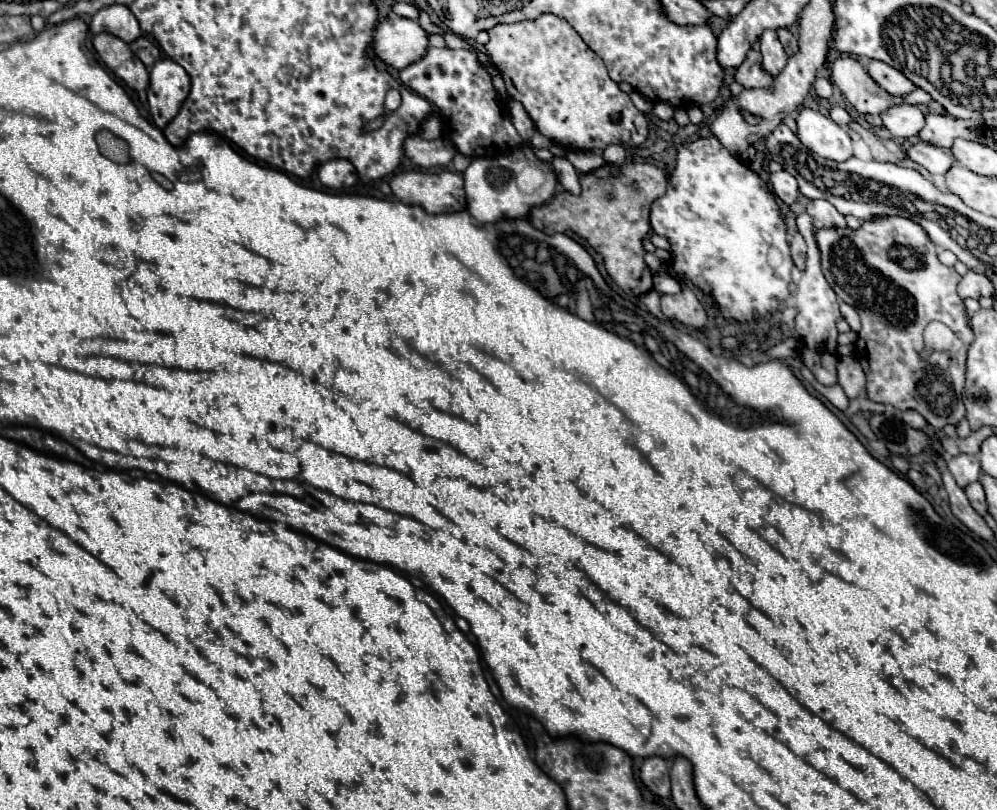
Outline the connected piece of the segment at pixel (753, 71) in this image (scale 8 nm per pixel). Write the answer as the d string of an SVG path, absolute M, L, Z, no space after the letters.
M751 48L747 52L745 62L735 72L735 82L739 82L747 90L751 90L751 88L773 90L773 76L769 76L761 70L761 54L757 48Z

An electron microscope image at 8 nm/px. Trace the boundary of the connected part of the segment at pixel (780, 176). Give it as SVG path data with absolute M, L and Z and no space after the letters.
M781 170L781 172L773 172L771 174L771 188L775 192L775 196L779 200L783 200L785 204L793 204L799 198L799 184L795 180L795 176L791 176L789 172Z

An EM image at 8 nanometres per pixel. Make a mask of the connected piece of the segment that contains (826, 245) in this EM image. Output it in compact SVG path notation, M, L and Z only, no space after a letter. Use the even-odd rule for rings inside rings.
M875 216L865 220L857 230L817 228L815 240L821 250L821 268L829 286L861 316L863 326L857 340L857 360L867 376L867 398L881 404L891 404L899 410L917 410L937 432L941 432L947 424L957 426L965 418L965 414L955 414L955 406L965 384L967 348L973 342L971 318L957 294L957 284L961 280L957 270L939 262L937 246L931 242L927 232L905 216ZM933 320L947 324L963 340L965 346L957 354L931 352L927 360L921 358L925 350L923 330Z

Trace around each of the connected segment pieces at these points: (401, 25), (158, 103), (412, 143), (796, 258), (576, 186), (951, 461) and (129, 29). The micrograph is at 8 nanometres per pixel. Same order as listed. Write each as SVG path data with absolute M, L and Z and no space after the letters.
M389 16L375 28L373 52L393 68L403 70L411 66L427 54L427 48L429 32L423 30L415 20Z
M163 58L151 68L147 98L151 106L151 118L161 130L179 114L189 90L191 80L187 72L171 58Z
M407 138L405 140L405 156L419 164L421 168L435 168L435 166L449 166L457 148L447 138L437 140L423 140L423 138Z
M795 234L791 240L791 254L793 254L793 262L799 270L805 270L805 258L807 258L807 244L803 240L801 234Z
M559 156L559 158L553 158L553 168L557 170L557 178L559 178L561 186L567 192L579 196L581 194L581 182L579 182L579 174L577 174L575 166L569 160L565 160L565 158Z
M959 454L959 456L953 456L953 458L947 458L947 468L961 488L979 480L979 474L981 474L979 458L969 456L969 454Z
M115 4L115 6L107 6L103 10L99 10L93 20L91 20L91 34L113 34L117 38L121 38L123 42L133 42L141 36L141 28L137 18L131 14L131 10L127 6Z

